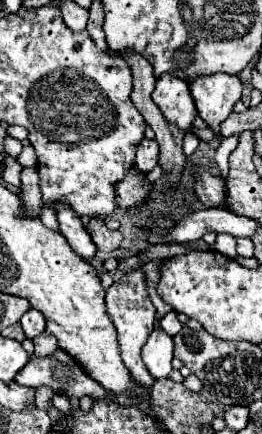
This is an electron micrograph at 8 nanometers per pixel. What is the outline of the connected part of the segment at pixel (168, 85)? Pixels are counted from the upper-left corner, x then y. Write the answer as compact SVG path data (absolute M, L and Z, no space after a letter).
M158 76L156 88L152 92L152 100L164 114L164 118L176 124L180 130L190 130L192 120L196 118L196 106L188 90L188 82L178 76Z

